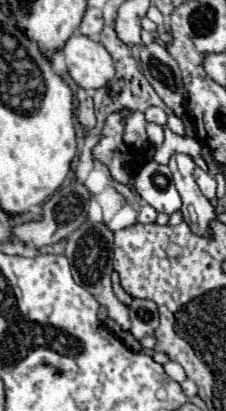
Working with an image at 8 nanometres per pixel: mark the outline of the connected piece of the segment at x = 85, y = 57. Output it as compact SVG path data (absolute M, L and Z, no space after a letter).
M71 36L63 48L63 54L71 78L85 90L103 88L115 74L111 54L89 36Z

